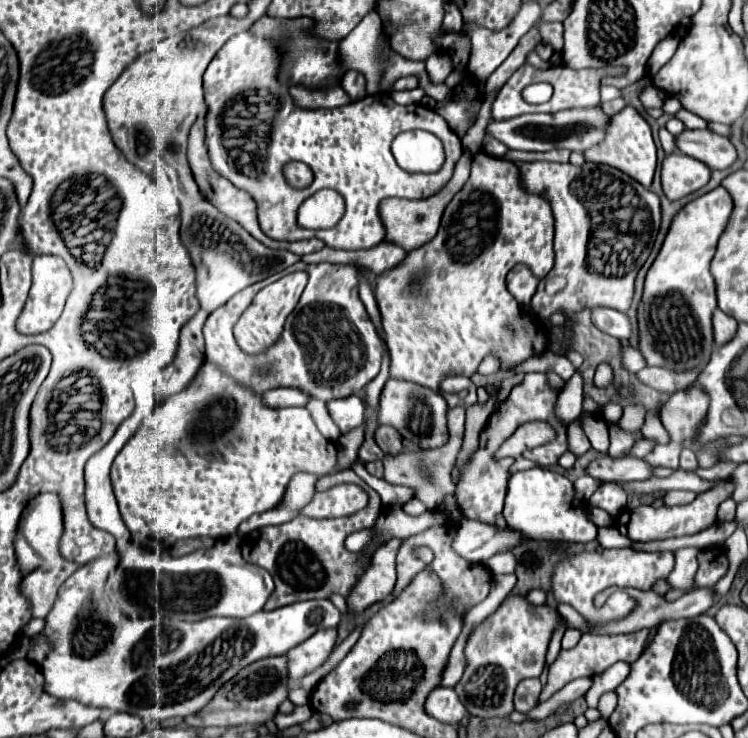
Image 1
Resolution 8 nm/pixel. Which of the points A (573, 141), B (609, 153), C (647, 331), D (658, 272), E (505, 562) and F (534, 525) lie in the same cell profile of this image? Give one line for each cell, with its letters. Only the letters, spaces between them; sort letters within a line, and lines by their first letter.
A
B
C D
E
F

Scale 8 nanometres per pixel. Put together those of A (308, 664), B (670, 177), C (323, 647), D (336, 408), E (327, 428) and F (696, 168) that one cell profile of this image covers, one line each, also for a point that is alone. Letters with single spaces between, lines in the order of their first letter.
A C
B F
D
E

